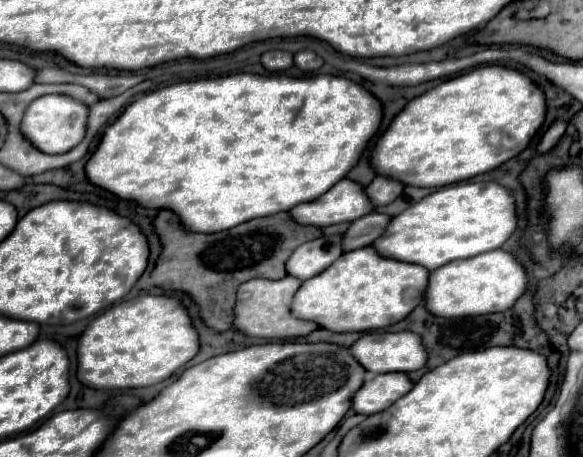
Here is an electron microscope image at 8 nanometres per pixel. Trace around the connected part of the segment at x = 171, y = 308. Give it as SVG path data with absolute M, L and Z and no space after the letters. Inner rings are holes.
M140 296L96 316L78 340L78 380L98 390L154 386L170 378L200 350L186 306L174 296Z

